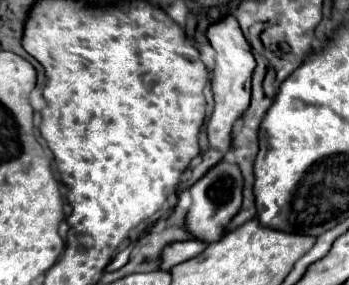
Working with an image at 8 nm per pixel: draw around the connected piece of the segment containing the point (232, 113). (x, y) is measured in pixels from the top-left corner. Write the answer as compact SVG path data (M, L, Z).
M227 16L225 20L213 24L207 30L207 38L209 38L213 50L215 50L215 60L217 60L215 70L213 70L213 78L211 78L211 90L213 90L215 106L213 106L213 114L211 114L211 118L207 122L209 148L201 156L201 162L191 170L191 178L185 184L181 184L183 188L193 186L197 180L201 180L207 174L207 170L211 170L215 164L219 164L223 160L223 156L231 148L231 128L239 120L239 116L249 108L251 74L255 70L255 58L251 54L251 48L247 44L247 40L241 34L241 28L239 28L235 16Z

